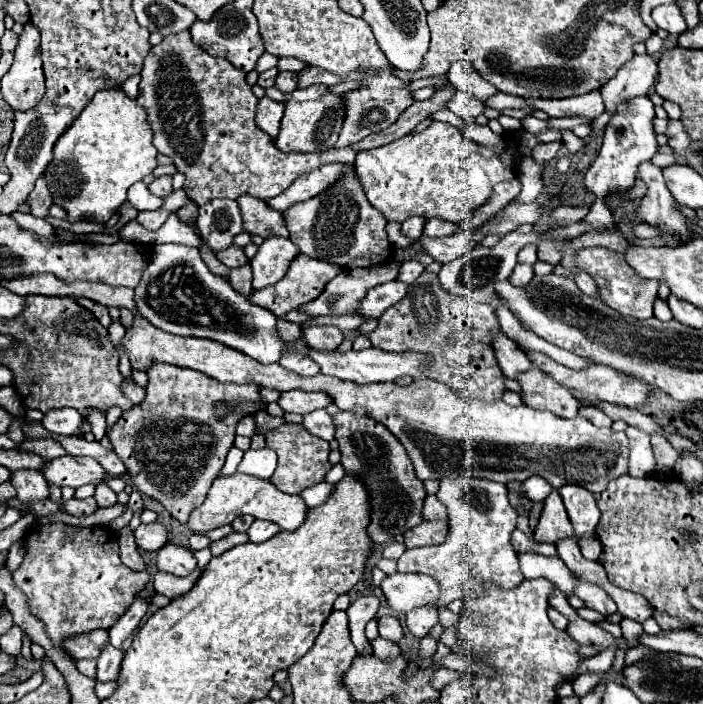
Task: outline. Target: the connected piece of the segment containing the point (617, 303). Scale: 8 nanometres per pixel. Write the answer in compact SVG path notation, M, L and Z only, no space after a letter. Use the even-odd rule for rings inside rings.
M586 248L578 252L578 264L586 268L598 280L602 288L602 302L610 308L618 310L624 316L632 316L638 320L646 320L654 316L654 300L658 298L658 284L654 280L638 280L630 268L626 268L626 262L622 260L622 254L606 250L606 248Z

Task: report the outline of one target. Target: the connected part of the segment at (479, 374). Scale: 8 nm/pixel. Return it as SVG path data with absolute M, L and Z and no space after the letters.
M424 270L410 286L404 300L380 316L376 330L372 330L368 338L372 346L388 352L430 352L430 356L434 356L436 372L432 380L448 384L462 396L500 400L506 386L498 364L494 364L494 352L490 352L490 328L494 328L494 324L498 324L498 318L490 304L480 304L464 296L452 296L440 286L436 274Z

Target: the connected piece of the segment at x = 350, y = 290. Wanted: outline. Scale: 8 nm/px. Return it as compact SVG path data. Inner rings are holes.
M386 262L370 268L342 270L334 280L330 280L324 292L310 304L298 306L300 312L308 316L326 316L326 314L354 314L360 308L366 292L374 286L390 282L398 274L396 262Z

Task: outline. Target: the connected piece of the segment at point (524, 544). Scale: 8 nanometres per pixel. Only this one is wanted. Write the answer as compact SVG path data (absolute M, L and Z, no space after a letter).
M514 530L514 532L512 532L510 544L512 544L514 552L518 552L518 554L526 554L526 552L530 552L530 554L542 554L542 556L558 556L554 544L542 544L542 542L536 542L536 540L528 538L522 530Z

